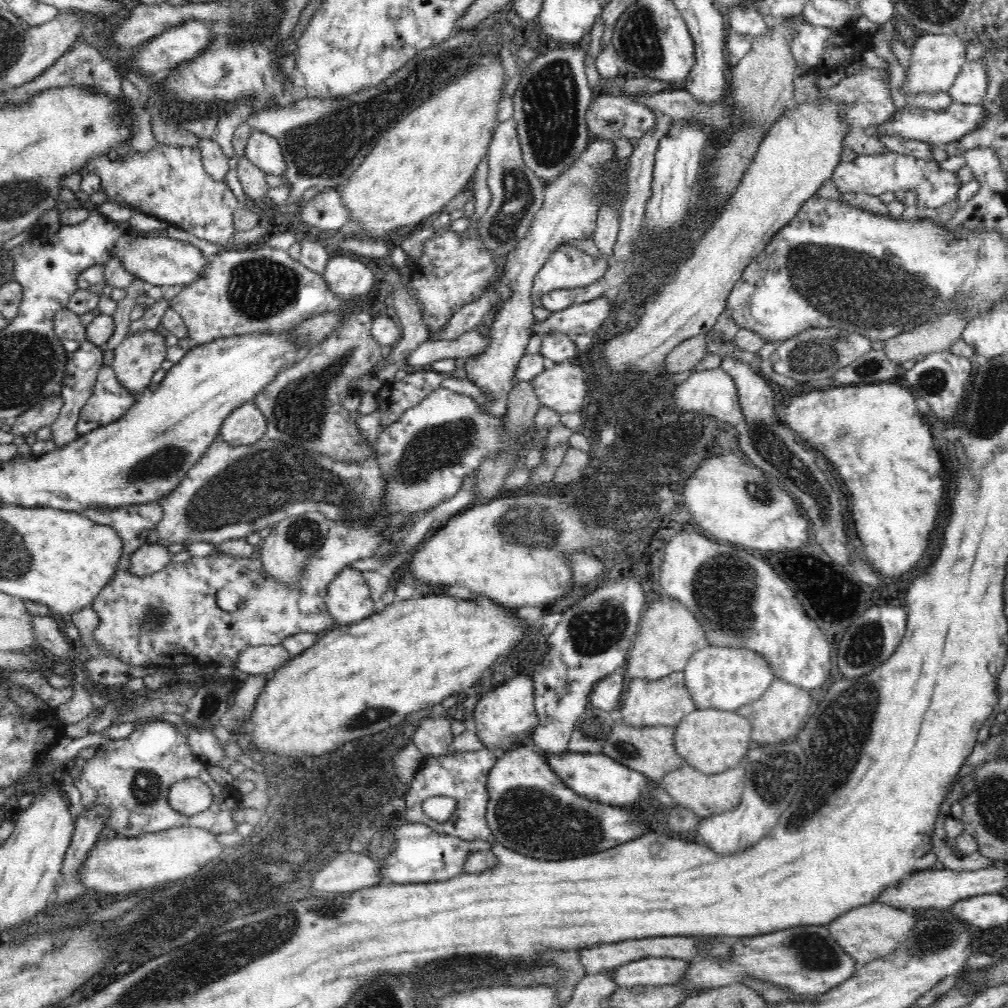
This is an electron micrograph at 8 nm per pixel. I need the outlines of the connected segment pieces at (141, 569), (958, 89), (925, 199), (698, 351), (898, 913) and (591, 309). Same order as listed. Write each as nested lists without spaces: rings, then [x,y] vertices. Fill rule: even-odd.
[[[153,536],[144,547],[138,548],[131,554],[129,571],[136,576],[148,576],[162,570],[172,558],[168,547]],[[153,539],[157,542],[153,542]]]
[[[980,60],[966,62],[949,88],[952,102],[982,104],[988,89],[988,69]]]
[[[888,151],[883,155],[865,154],[858,155],[852,162],[838,163],[831,174],[841,195],[843,193],[865,193],[880,197],[886,192],[912,191],[916,193],[917,208],[940,208],[943,204],[953,204],[957,200],[962,182],[957,172],[942,169],[934,159],[924,160],[910,155]]]
[[[696,335],[681,342],[673,348],[665,358],[664,369],[668,374],[691,370],[706,356],[706,335]]]
[[[875,902],[842,914],[828,925],[830,926],[828,932],[834,941],[854,958],[856,970],[860,970],[872,960],[880,960],[896,954],[900,946],[908,940],[916,922],[916,918],[904,910]]]
[[[598,297],[587,303],[553,312],[546,320],[532,322],[532,335],[543,338],[548,333],[564,333],[573,337],[593,334],[612,312],[612,299]]]

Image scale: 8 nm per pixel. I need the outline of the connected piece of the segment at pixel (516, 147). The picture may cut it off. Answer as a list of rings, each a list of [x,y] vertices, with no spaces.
[[[513,117],[498,123],[489,146],[487,163],[487,184],[492,193],[492,201],[478,223],[478,232],[490,253],[506,256],[526,236],[534,215],[544,201],[546,183],[523,161],[522,147]]]

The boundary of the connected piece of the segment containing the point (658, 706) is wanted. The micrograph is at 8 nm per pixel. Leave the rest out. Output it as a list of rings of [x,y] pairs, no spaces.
[[[680,671],[669,674],[666,678],[660,678],[660,680],[632,679],[628,685],[628,696],[621,701],[616,715],[634,728],[644,728],[644,726],[675,727],[686,714],[690,714],[696,709],[692,695],[688,693],[684,673]]]

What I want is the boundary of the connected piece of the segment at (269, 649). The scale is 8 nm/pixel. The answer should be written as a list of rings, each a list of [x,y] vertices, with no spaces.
[[[281,644],[249,646],[239,652],[234,667],[250,676],[262,674],[270,680],[290,657]]]

